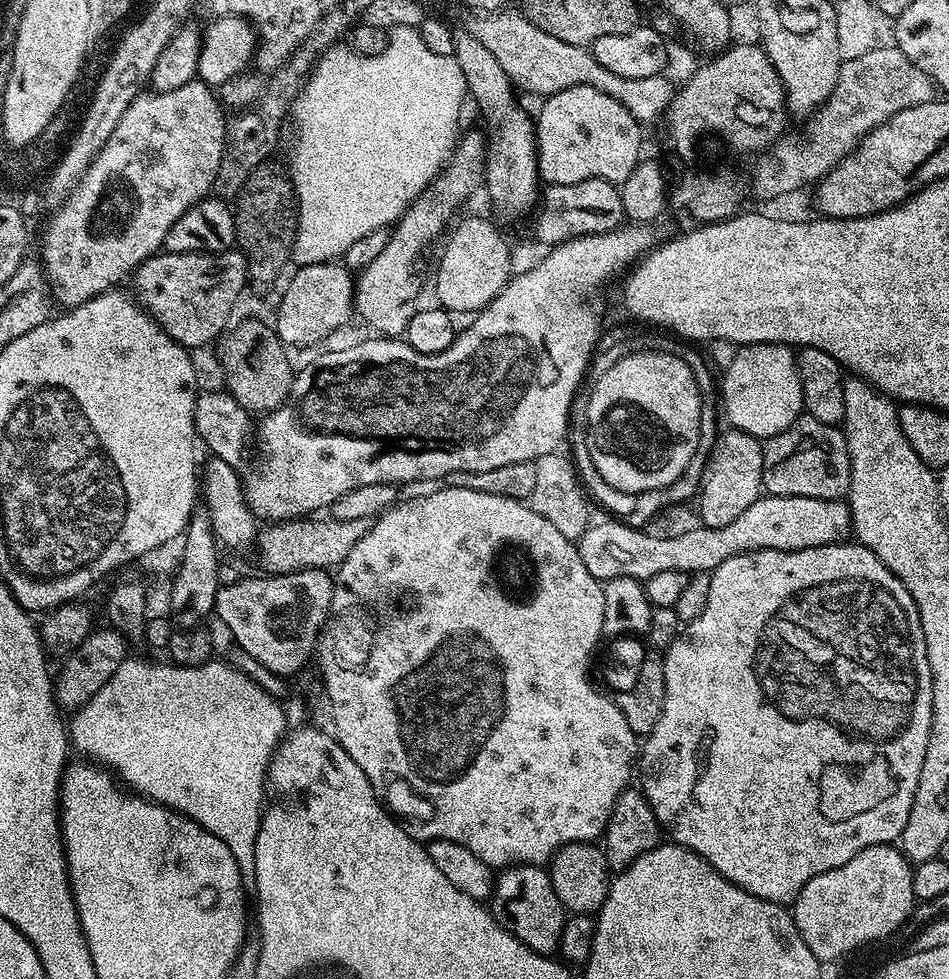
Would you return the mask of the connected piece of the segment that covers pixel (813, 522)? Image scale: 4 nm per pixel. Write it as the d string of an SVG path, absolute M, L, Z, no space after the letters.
M761 494L734 522L721 528L697 526L678 538L650 538L643 527L631 528L628 522L607 518L601 524L589 523L580 535L578 547L582 562L598 581L614 578L634 578L645 581L662 570L678 570L695 574L713 572L726 558L758 550L797 552L818 546L830 546L847 541L853 535L852 512L843 499L794 498Z

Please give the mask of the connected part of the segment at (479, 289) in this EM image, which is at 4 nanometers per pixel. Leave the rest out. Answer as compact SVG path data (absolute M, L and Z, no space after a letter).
M468 216L458 224L443 241L444 249L436 264L436 296L440 299L437 300L439 307L447 308L453 314L475 314L482 311L508 285L514 272L512 252L503 234L486 217Z

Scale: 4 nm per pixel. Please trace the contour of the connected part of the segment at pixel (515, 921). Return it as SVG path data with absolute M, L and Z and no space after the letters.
M517 864L503 869L496 876L490 911L506 931L530 946L530 950L552 954L559 949L566 909L558 902L558 894L554 894L552 880L543 867Z

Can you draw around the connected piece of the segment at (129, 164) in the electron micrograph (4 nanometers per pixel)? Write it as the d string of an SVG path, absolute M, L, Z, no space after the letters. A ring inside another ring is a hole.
M199 78L191 80L186 86L178 86L176 90L170 90L169 92L141 91L140 95L134 98L134 102L130 102L130 106L126 110L126 114L122 114L114 134L110 134L106 144L98 150L98 154L85 170L84 177L64 197L62 203L57 207L61 208L53 214L52 221L49 222L48 229L44 232L42 267L51 295L57 305L65 304L63 307L68 310L77 308L82 302L86 302L98 294L109 291L113 286L119 285L116 284L119 280L124 280L127 276L129 279L140 263L149 260L151 256L157 255L163 249L164 239L170 230L170 226L174 226L174 222L178 222L178 218L182 218L182 214L186 214L186 210L190 210L190 206L194 206L200 200L205 199L213 191L225 146L226 118L224 120L224 115L226 115L226 112L218 99L217 93Z

